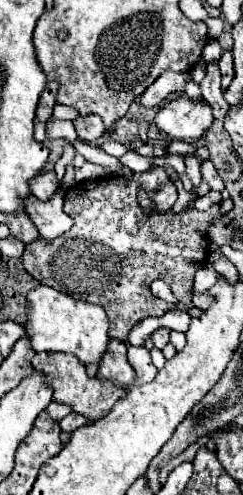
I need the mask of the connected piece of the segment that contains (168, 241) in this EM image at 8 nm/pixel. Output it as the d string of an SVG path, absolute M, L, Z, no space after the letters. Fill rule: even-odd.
M164 167L132 173L132 179L110 177L76 183L64 195L64 211L74 219L74 227L46 245L44 239L26 245L22 255L26 271L42 285L104 307L110 319L110 337L120 341L126 341L132 325L144 317L160 317L172 309L190 311L194 307L194 275L204 265L204 261L192 259L190 255L202 255L202 245L208 245L208 227L222 219L224 213L220 211L220 203L214 203L208 211L190 207L180 213L158 213L152 201L150 215L146 215L138 203L138 191L142 189L154 199L158 189L170 183L174 181ZM154 279L170 285L178 305L166 303L150 293Z

